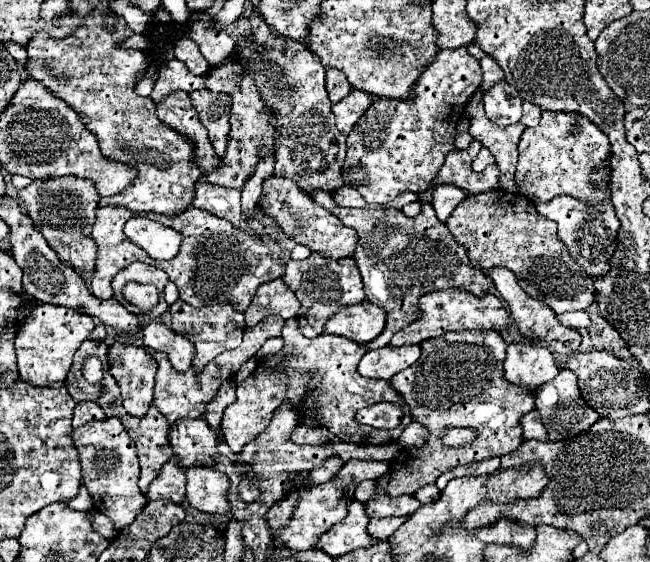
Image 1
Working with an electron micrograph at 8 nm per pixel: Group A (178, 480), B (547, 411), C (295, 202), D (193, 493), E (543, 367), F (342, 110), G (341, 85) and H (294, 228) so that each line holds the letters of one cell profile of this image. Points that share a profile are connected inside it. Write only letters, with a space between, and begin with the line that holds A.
A
B
C H
D
E
F
G

